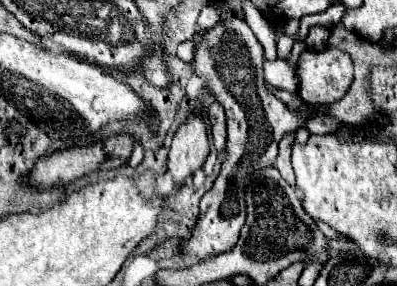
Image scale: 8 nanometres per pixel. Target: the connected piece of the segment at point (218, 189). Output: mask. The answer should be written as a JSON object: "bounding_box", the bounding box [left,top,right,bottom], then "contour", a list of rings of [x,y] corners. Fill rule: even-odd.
{"bounding_box":[184,18,310,260],"contour":[[[230,18],[226,24],[216,24],[210,32],[204,32],[196,38],[196,58],[192,66],[198,76],[208,76],[204,84],[214,92],[228,116],[228,160],[222,164],[222,172],[214,186],[204,194],[200,202],[198,224],[192,230],[192,236],[184,242],[184,254],[192,254],[200,260],[204,260],[208,254],[222,254],[236,244],[246,218],[246,174],[250,174],[254,166],[258,168],[274,164],[280,138],[310,118],[290,112],[284,108],[284,102],[266,90],[262,56],[262,44],[242,18]]]}

